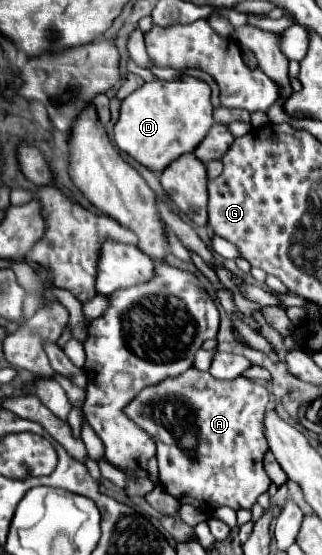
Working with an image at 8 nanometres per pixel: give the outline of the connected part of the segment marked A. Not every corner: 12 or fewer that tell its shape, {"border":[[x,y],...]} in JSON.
{"border":[[192,366],[124,414],[168,494],[250,510],[270,486],[248,378]]}

